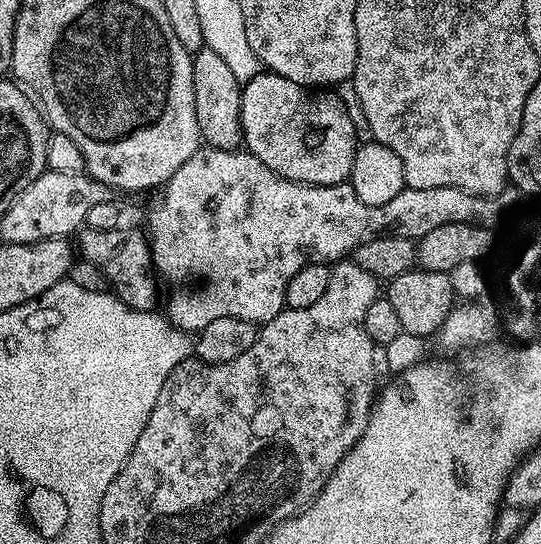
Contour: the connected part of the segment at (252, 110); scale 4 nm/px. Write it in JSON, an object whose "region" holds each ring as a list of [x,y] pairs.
{"region":[[[266,70],[246,81],[239,94],[243,144],[246,151],[261,158],[261,162],[265,162],[269,170],[290,180],[306,184],[344,183],[351,175],[357,141],[353,122],[345,106],[339,101],[338,95],[331,93],[330,96],[327,92],[330,91],[304,88],[302,84],[289,82],[289,78],[281,78],[276,72]]]}

